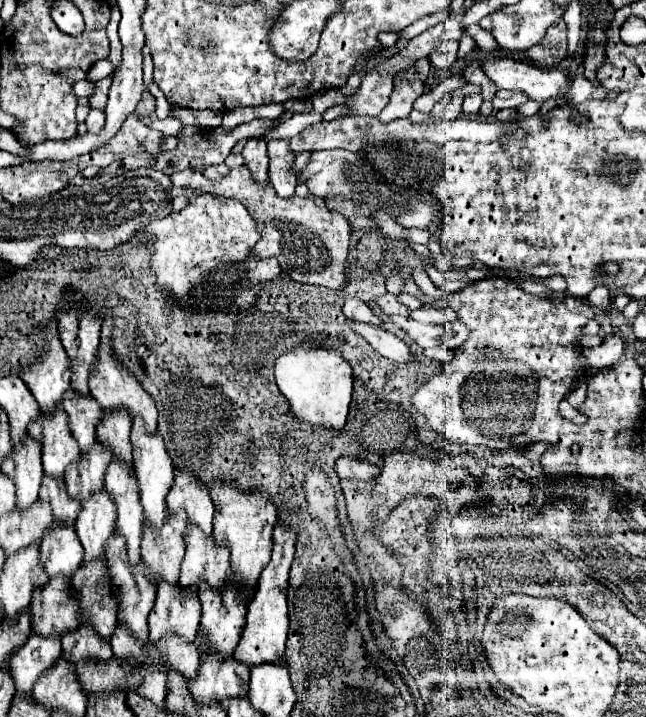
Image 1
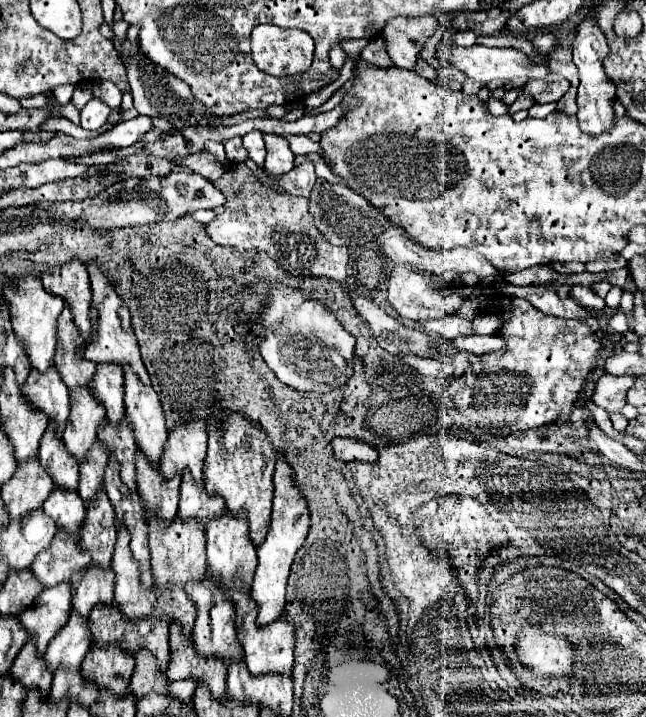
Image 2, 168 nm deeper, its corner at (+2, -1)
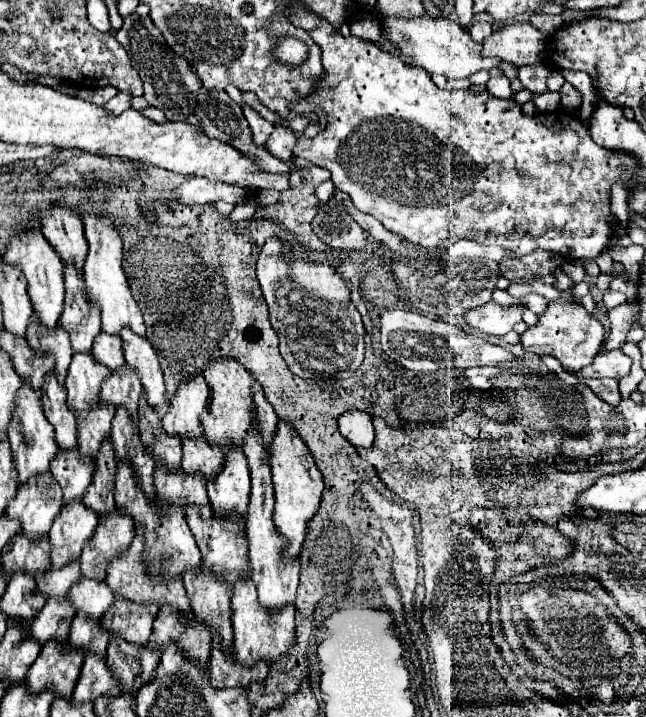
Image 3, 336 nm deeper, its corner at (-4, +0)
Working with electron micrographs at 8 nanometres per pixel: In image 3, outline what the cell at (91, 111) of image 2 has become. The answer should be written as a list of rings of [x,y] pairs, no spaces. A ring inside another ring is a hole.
[[[117,92],[117,96],[113,96],[109,102],[105,102],[101,106],[103,110],[107,110],[109,114],[121,114],[123,110],[131,108],[131,94],[129,92]]]

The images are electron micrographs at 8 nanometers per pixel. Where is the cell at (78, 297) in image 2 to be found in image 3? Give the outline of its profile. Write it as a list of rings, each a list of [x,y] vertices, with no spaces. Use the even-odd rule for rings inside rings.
[[[53,210],[45,214],[41,232],[63,264],[71,262],[77,270],[83,270],[83,262],[87,258],[87,240],[79,216],[69,210]]]

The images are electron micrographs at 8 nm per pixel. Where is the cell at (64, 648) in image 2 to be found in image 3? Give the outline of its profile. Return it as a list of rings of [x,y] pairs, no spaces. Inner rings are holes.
[[[81,578],[69,590],[67,600],[71,600],[75,612],[83,612],[91,622],[99,622],[115,598],[105,582]]]

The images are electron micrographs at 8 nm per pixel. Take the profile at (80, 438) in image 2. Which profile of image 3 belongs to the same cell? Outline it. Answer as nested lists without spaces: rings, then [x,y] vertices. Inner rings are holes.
[[[73,354],[65,388],[67,388],[67,406],[79,418],[81,410],[93,410],[99,402],[99,390],[103,380],[107,380],[111,372],[95,362],[91,354]]]

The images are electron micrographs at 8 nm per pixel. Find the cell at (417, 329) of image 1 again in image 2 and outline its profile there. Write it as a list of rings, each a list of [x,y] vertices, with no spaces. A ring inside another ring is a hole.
[[[445,315],[441,319],[423,321],[423,329],[431,335],[441,335],[445,339],[457,339],[461,335],[473,335],[473,319],[465,319],[459,315]]]

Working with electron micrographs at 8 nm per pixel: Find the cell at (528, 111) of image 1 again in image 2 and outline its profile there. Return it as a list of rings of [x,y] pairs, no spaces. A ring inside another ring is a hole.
[[[548,103],[548,104],[535,104],[531,109],[528,110],[528,116],[532,118],[543,118],[546,117],[549,113],[556,110],[557,103]]]

